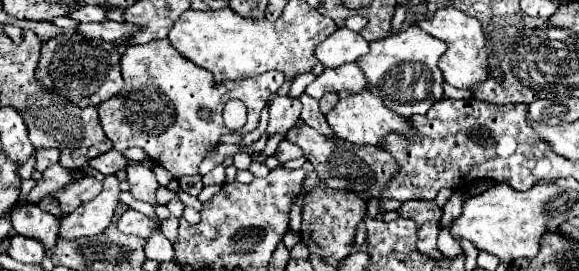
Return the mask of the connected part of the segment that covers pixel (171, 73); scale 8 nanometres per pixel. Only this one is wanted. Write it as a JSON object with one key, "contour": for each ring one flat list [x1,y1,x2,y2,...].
{"contour":[[168,39,128,47,120,59,120,69,124,77,122,91,104,105,98,105,102,129,116,151,138,147,174,177,196,175,198,165,218,145,220,137,232,133,222,121,222,109,228,99,240,99,246,103,248,121,236,131,238,135,246,135,258,127,266,97,278,91,284,83,284,75,280,75,280,71,268,71,264,75,240,81,216,83,208,69,192,65,184,59,168,43]]}

